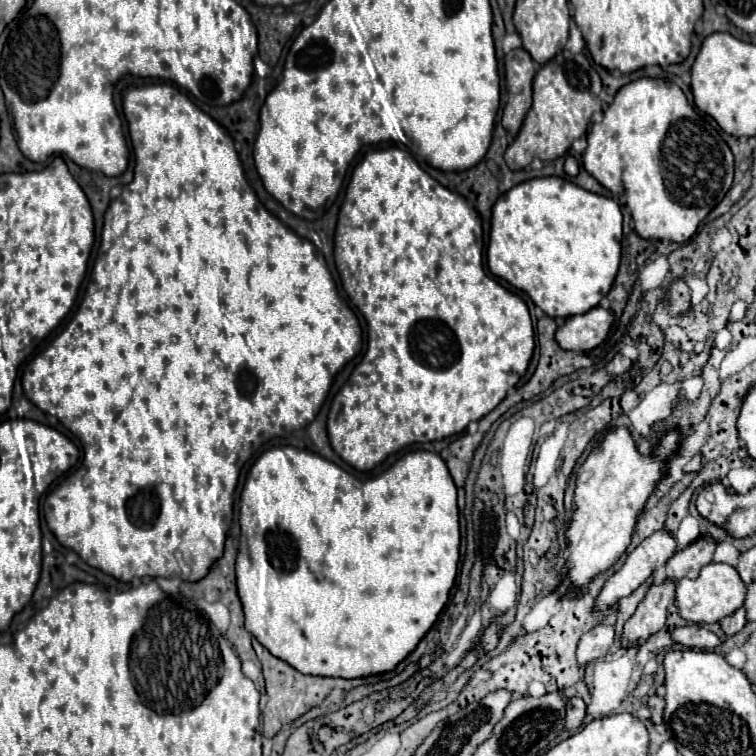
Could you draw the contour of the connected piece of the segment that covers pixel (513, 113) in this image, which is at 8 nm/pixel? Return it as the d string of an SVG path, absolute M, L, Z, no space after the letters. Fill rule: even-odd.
M512 50L506 56L506 86L508 86L508 102L502 112L502 126L516 134L524 122L526 112L532 106L532 80L538 72L538 64L524 50Z

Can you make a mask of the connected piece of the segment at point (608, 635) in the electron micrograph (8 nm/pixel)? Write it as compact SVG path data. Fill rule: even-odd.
M600 622L586 636L582 636L578 650L576 650L578 664L584 668L594 658L604 658L608 648L612 646L612 642L614 642L614 626Z

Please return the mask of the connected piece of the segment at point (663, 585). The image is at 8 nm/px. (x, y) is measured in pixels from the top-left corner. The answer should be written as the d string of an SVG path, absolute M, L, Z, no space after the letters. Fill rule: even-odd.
M662 580L660 584L652 584L646 592L644 600L638 604L634 616L624 624L622 644L640 646L650 634L658 632L666 622L666 608L674 600L674 580Z

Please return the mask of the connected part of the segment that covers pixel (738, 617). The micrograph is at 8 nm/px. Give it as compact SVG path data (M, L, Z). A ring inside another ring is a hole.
M738 608L736 612L732 612L730 616L726 616L722 622L722 630L728 634L728 636L734 636L738 630L744 628L746 624L746 610L744 608Z

